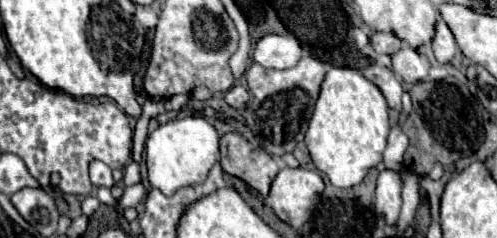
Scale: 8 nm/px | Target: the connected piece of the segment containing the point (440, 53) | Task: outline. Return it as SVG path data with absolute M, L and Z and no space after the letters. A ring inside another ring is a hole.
M439 20L437 22L437 28L435 28L433 52L435 52L437 62L441 62L441 64L451 62L455 58L455 54L457 54L457 42L455 42L449 26L443 20Z

